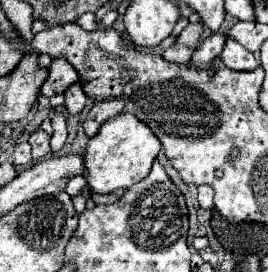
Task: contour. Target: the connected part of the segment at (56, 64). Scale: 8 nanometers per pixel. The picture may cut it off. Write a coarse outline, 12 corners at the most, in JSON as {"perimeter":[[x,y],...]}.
{"perimeter":[[65,58],[53,60],[41,86],[47,98],[77,82],[77,72]]}

